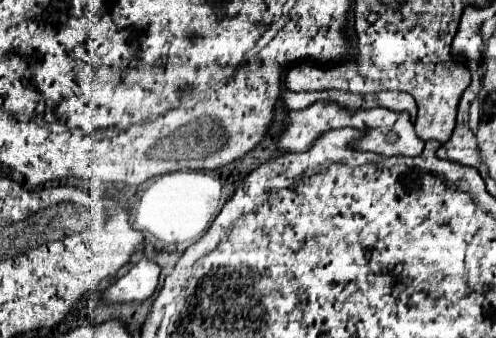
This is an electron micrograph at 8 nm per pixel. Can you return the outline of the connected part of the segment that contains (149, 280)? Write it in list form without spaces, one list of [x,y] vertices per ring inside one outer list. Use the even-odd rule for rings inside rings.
[[[149,259],[137,261],[127,275],[117,279],[111,287],[101,293],[101,301],[105,305],[113,303],[129,303],[129,301],[145,301],[153,295],[159,281],[161,267]]]

